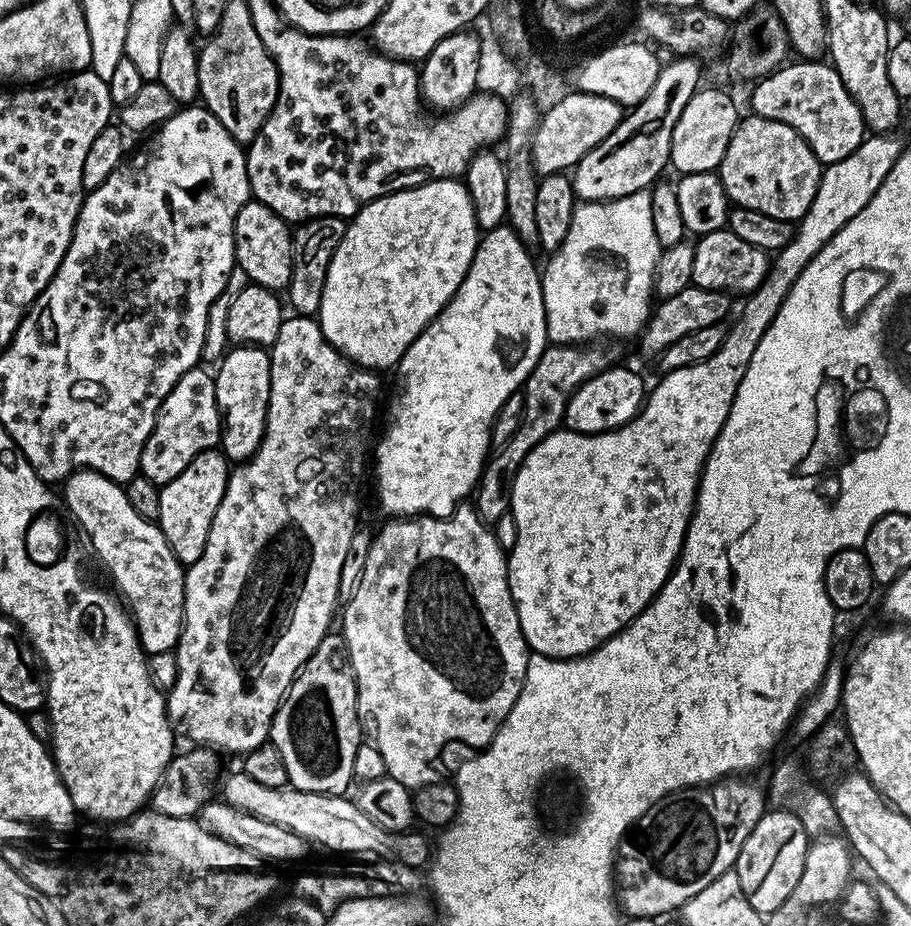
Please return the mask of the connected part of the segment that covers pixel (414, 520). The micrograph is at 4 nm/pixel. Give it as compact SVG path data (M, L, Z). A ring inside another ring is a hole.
M465 502L452 513L450 518L441 518L438 516L413 516L411 518L392 518L387 521L389 524L379 533L378 531L372 537L372 545L366 554L366 566L362 566L362 578L358 582L358 590L354 590L354 594L346 601L342 608L342 616L344 612L344 629L342 635L346 646L348 647L348 657L352 659L352 669L356 675L356 705L358 706L358 718L360 719L361 729L366 733L367 739L376 745L378 754L382 754L383 760L386 762L387 776L394 778L394 782L402 782L402 786L406 786L410 790L421 788L422 786L430 786L434 782L442 779L442 773L435 768L432 763L440 756L440 751L447 744L469 744L472 750L482 750L494 738L494 734L502 726L502 722L510 714L510 710L514 706L514 702L518 702L518 694L524 685L526 678L526 666L528 665L528 657L530 649L526 638L520 629L518 622L518 610L514 598L510 594L510 586L508 585L508 558L505 549L501 548L496 540L496 533L489 525L485 524L477 512L474 511L471 503Z

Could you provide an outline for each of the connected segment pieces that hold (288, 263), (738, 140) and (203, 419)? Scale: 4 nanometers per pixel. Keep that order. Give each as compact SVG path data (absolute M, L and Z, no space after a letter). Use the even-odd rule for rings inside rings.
M249 198L234 222L236 267L247 274L251 283L273 290L287 289L292 273L292 233L289 221L274 214L261 200Z
M748 114L736 125L718 175L733 205L762 210L762 214L770 214L770 218L798 222L806 210L810 210L810 202L814 202L821 171L818 157L790 126Z
M204 366L191 368L178 382L174 390L166 394L156 415L154 430L142 446L139 475L158 485L169 484L198 454L213 451L220 442L220 411L216 401L216 378Z

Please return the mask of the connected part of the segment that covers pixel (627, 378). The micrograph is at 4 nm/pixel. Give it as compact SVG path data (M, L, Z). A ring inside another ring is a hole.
M609 366L605 372L592 376L585 384L580 384L578 390L574 390L564 411L563 427L567 431L593 436L621 428L640 415L646 399L646 384L644 388L643 378L634 369L620 367Z

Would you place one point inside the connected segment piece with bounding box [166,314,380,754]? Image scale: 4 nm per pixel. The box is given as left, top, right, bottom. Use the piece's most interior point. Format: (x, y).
(257, 604)

